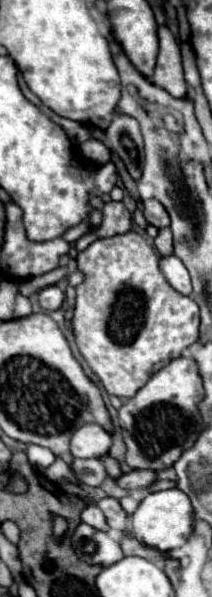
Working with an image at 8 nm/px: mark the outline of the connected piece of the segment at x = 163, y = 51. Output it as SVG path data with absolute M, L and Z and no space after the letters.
M166 26L158 28L158 38L160 38L160 54L158 54L152 82L164 88L174 98L184 98L186 80L184 80L182 58L180 58L180 48L176 44L176 38Z

